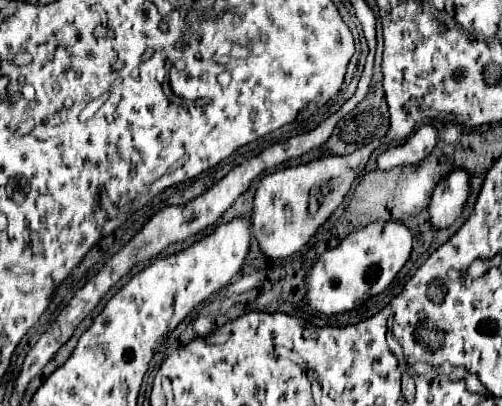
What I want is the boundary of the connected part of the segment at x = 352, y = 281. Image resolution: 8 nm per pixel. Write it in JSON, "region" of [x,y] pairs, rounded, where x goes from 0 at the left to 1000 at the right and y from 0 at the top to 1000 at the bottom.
{"region":[[[749,544],[713,564],[625,648],[610,692],[614,746],[649,776],[721,756],[737,727],[757,727],[781,697],[793,667],[809,653],[817,618],[821,574],[793,544]]]}

